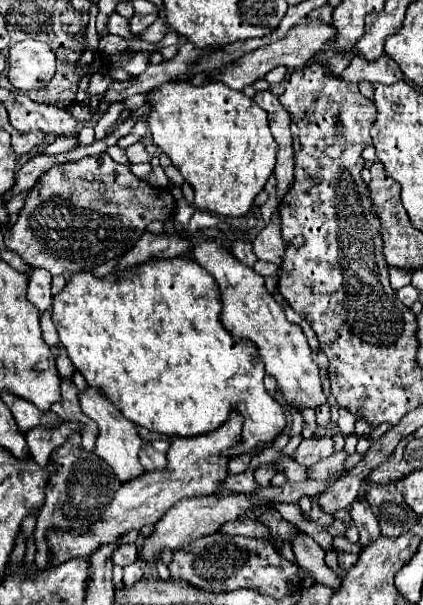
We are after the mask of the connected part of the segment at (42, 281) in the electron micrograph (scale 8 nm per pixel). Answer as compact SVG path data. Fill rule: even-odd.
M33 270L33 276L29 280L27 300L39 310L45 312L51 308L51 274L45 270Z

